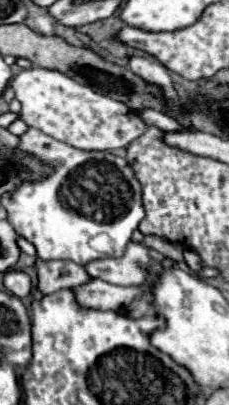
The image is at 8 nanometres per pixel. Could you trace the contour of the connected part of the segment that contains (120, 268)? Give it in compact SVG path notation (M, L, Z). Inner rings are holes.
M130 243L118 259L94 259L84 265L90 277L104 279L114 285L142 285L146 281L146 265L150 263L148 249L142 243Z

